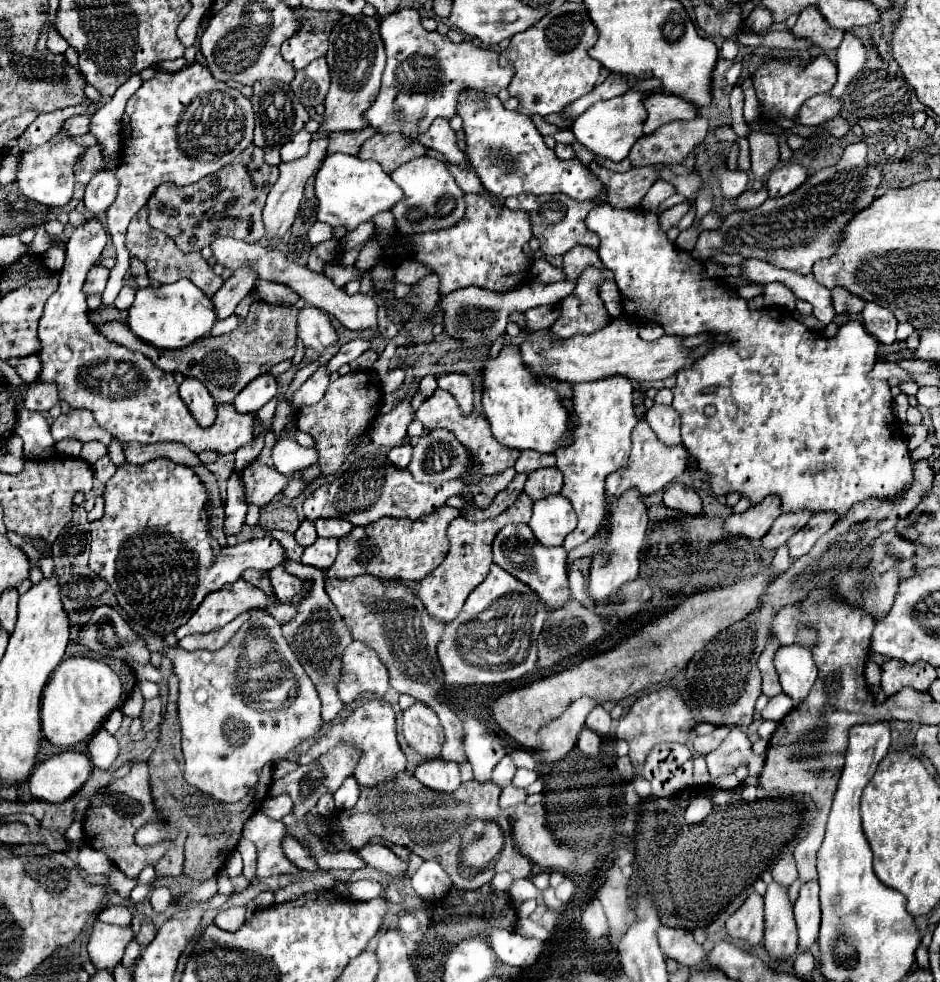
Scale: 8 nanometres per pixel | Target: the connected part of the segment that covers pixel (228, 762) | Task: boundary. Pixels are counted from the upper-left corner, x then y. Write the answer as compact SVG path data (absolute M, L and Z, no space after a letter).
M252 615L250 621L218 651L186 651L182 647L166 647L164 645L164 639L154 639L154 637L144 637L146 639L146 645L150 651L162 651L164 655L168 655L172 659L172 665L174 665L174 673L178 675L180 679L180 695L178 695L178 717L180 717L180 727L182 727L182 753L184 753L184 779L188 785L200 789L202 793L208 793L212 795L214 799L222 801L222 803L236 803L240 801L258 781L258 773L262 771L262 767L272 761L282 761L286 759L286 755L304 739L316 735L322 727L322 717L320 717L320 697L312 685L312 681L308 679L306 671L302 669L300 661L296 659L296 655L292 653L292 649L288 647L286 639L282 637L282 631L280 631L280 623L270 617L270 615Z

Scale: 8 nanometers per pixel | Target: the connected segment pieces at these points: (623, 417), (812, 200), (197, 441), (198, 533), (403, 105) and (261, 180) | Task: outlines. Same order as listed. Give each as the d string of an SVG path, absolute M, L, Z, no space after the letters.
M604 377L600 381L572 385L572 409L574 409L574 431L572 443L558 447L554 451L556 465L564 473L562 495L570 499L574 511L578 515L576 529L566 535L562 547L566 551L578 547L582 541L588 541L606 521L606 505L604 505L604 479L616 469L624 467L630 457L632 441L630 431L638 423L632 405L632 381L628 377Z
M864 141L852 143L844 149L844 155L836 165L808 177L794 193L778 199L766 199L760 207L750 211L734 211L722 219L720 229L702 231L692 255L698 261L706 261L716 251L730 255L738 253L742 257L766 261L780 269L808 275L816 261L836 253L842 243L844 229L860 209L866 209L876 199L882 179L884 173L866 161Z
M92 217L82 227L74 229L70 241L66 243L66 261L60 271L60 287L46 301L44 315L38 325L38 337L42 343L38 353L42 361L40 379L54 381L58 385L60 399L66 399L70 407L90 409L96 423L122 443L176 441L184 443L194 453L210 449L220 455L236 453L240 447L252 443L256 439L256 413L240 413L232 403L216 403L216 421L210 427L202 427L180 399L172 373L158 369L142 353L134 353L106 341L106 337L102 337L88 321L88 305L82 287L88 271L94 263L98 263L106 241L108 233L104 225L98 217Z
M162 457L162 459L152 459L152 461L144 463L144 465L130 465L130 463L118 465L116 473L112 475L112 479L110 479L110 481L106 483L106 487L104 487L104 503L106 503L106 509L104 509L102 519L90 523L90 567L92 567L92 571L94 571L100 579L108 581L108 585L112 587L112 591L114 591L120 607L122 607L134 621L138 621L140 625L144 625L146 629L152 629L152 631L156 631L156 633L174 633L180 625L184 625L184 621L188 621L188 617L192 617L192 613L196 611L196 605L200 605L200 601L202 601L208 593L224 587L226 583L238 581L246 569L262 569L262 571L268 571L268 569L274 569L274 567L282 567L282 565L288 561L286 549L284 549L276 539L272 539L272 537L250 539L240 542L233 547L220 547L218 541L210 535L210 509L212 509L212 507L210 507L210 503L208 503L208 493L206 493L204 483L200 481L200 477L194 473L192 467L188 467L188 465L176 465L174 461L170 461L170 459L166 459L166 457Z
M400 9L380 21L380 35L386 47L386 69L382 75L382 87L372 103L372 107L364 113L364 119L368 125L382 135L388 133L400 133L408 139L418 139L418 135L426 133L428 127L436 117L442 117L450 121L456 115L458 97L464 93L484 93L484 95L498 95L504 87L508 87L514 69L500 67L498 65L498 53L494 49L482 49L476 47L472 41L452 43L446 35L440 35L438 31L426 31L420 25L420 15L416 9Z
M250 145L230 165L188 187L178 187L174 183L160 185L146 205L150 209L148 221L154 229L168 233L184 253L202 251L220 235L256 243L256 237L264 233L264 201L276 179L278 167L264 161L264 149Z

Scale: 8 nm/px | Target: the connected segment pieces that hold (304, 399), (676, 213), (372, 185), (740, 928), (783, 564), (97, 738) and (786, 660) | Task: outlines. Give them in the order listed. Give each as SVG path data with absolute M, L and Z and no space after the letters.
M318 367L318 371L294 393L296 407L302 409L310 403L318 403L324 397L324 391L326 391L328 383L330 383L328 373L324 373L324 367Z
M684 201L684 203L674 205L674 207L670 207L668 211L660 213L660 217L658 217L660 229L662 229L662 231L668 231L668 229L676 227L676 225L678 225L678 221L688 213L688 209L690 209L690 205L688 205L688 201Z
M336 153L328 155L316 173L316 197L318 221L328 223L330 227L346 227L346 231L350 231L364 221L372 221L376 213L392 211L404 193L376 161L360 161L358 157Z
M750 893L748 901L732 913L726 921L726 929L730 937L744 939L750 945L758 945L764 933L764 901L758 893Z
M784 543L782 547L776 549L774 561L772 561L772 569L774 571L786 571L790 567L790 555L788 555L788 543Z
M100 729L100 731L94 735L94 739L90 741L88 749L90 749L90 759L92 759L92 763L94 763L96 767L100 767L100 769L108 769L108 767L114 763L118 751L120 751L116 739L114 739L106 729Z
M786 645L778 649L774 665L784 693L794 701L794 705L800 705L808 697L818 675L810 649L800 645Z

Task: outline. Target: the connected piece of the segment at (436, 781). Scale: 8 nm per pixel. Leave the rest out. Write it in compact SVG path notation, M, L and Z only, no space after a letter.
M430 759L420 763L414 769L414 777L430 789L436 791L446 791L452 793L458 789L460 785L460 771L458 771L458 763L454 761L444 761L444 759Z

